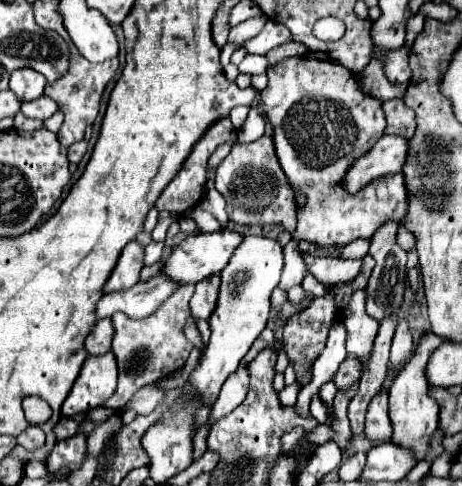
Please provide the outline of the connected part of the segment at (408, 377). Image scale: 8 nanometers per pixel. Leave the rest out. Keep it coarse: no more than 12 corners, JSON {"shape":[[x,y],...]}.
{"shape":[[426,333],[390,389],[392,443],[416,463],[430,449],[438,403],[426,359],[444,343]]}

